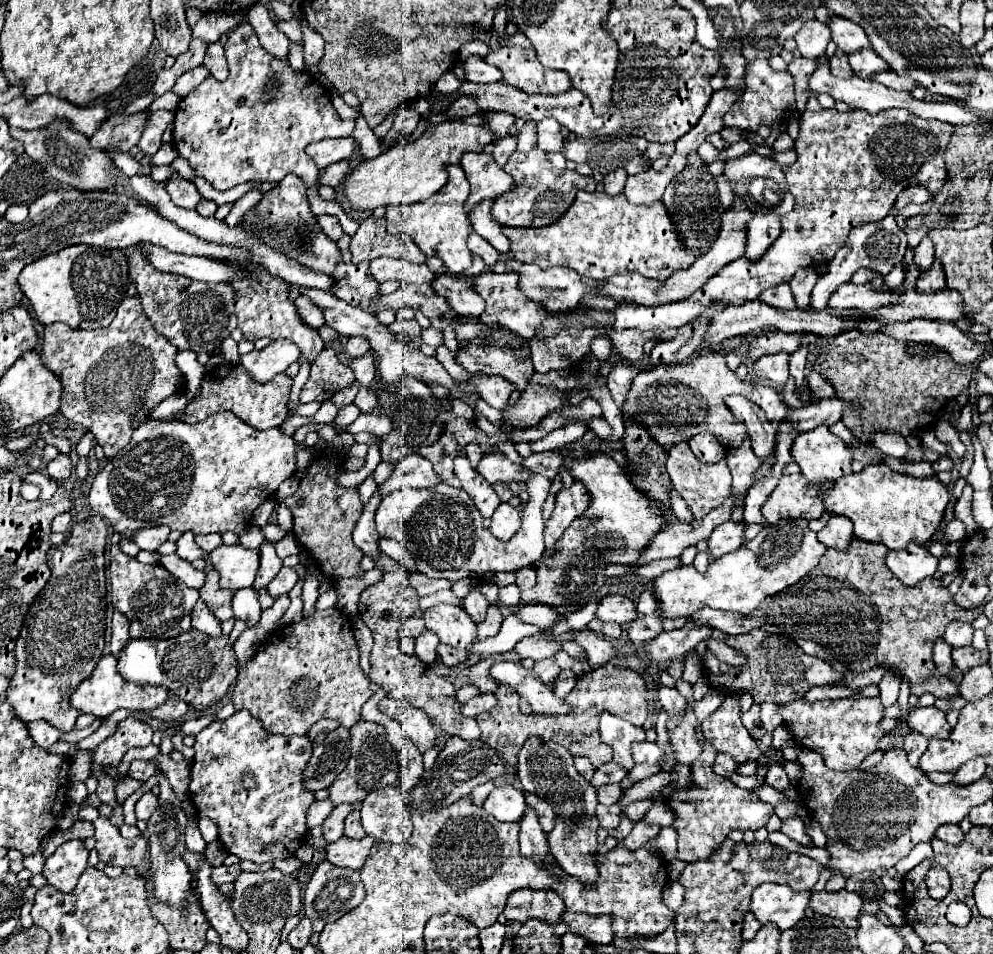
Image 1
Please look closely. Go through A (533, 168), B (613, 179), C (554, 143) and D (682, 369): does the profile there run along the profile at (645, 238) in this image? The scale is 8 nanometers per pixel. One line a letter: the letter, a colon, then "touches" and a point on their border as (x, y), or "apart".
A: touches (556, 219)
B: touches (612, 195)
C: apart
D: apart

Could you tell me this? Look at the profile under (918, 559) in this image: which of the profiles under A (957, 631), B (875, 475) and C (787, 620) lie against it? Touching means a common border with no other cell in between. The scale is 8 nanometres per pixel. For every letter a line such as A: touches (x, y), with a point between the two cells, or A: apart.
A: apart
B: touches (909, 545)
C: touches (898, 578)

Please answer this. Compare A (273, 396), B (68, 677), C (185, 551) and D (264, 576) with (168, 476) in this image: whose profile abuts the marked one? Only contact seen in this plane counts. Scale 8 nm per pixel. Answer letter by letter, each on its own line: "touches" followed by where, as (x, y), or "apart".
A: touches (219, 412)
B: touches (105, 520)
C: touches (190, 531)
D: apart

